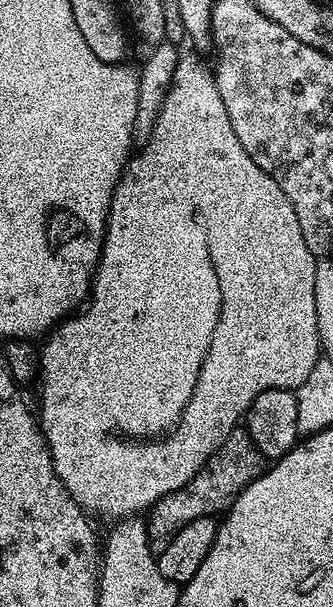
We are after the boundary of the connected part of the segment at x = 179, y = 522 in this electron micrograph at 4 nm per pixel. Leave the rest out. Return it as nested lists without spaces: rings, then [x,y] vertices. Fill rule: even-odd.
[[[245,427],[233,428],[224,442],[204,462],[204,466],[184,486],[167,496],[161,496],[149,509],[146,521],[146,536],[150,540],[150,551],[157,554],[168,546],[168,542],[188,522],[205,516],[217,517],[225,513],[236,502],[236,498],[256,478],[260,478],[268,461],[260,454],[256,442],[246,433]]]

